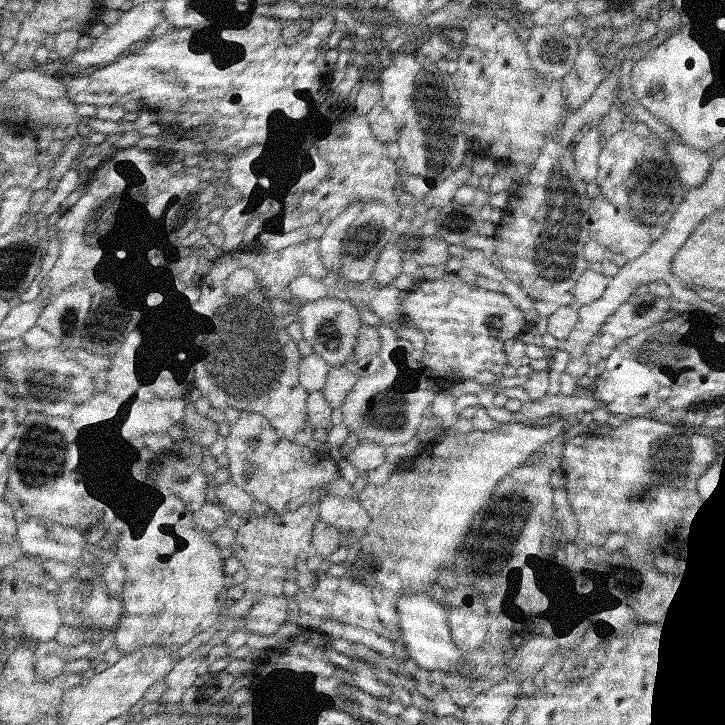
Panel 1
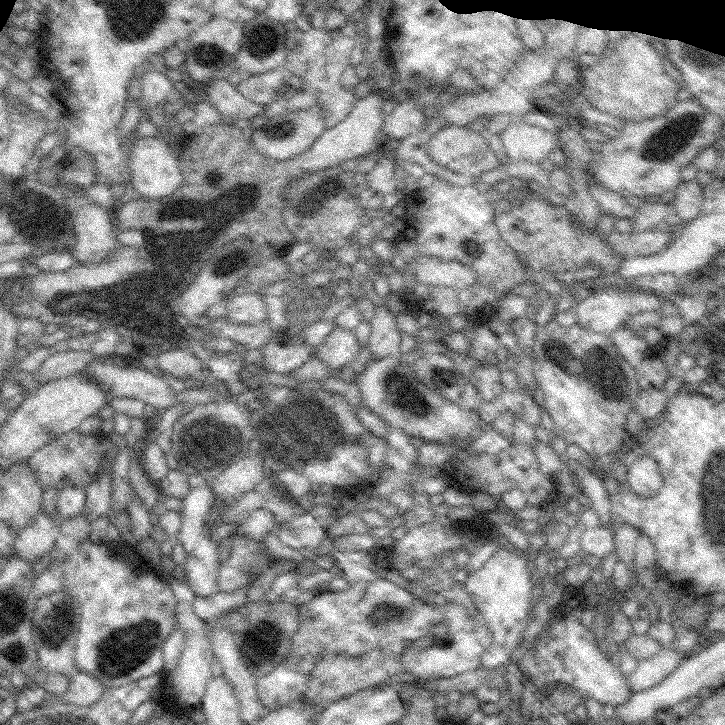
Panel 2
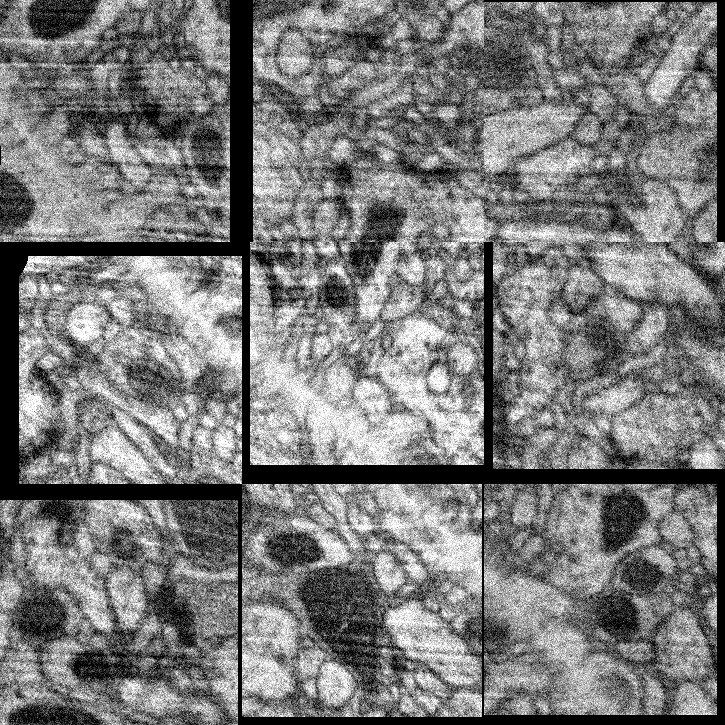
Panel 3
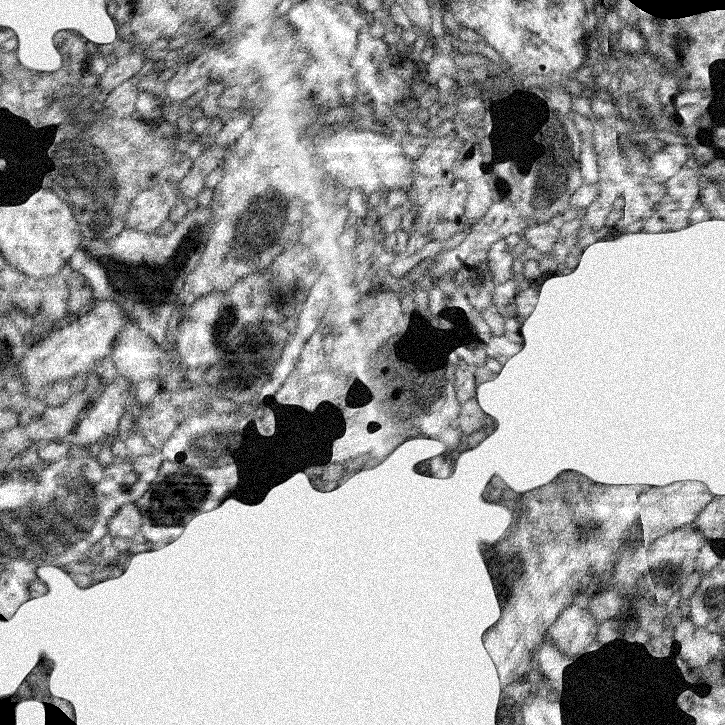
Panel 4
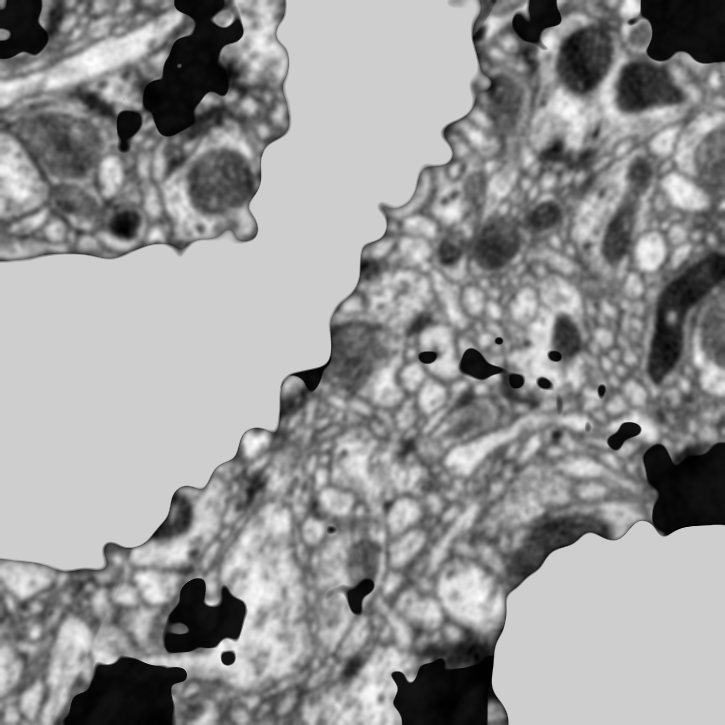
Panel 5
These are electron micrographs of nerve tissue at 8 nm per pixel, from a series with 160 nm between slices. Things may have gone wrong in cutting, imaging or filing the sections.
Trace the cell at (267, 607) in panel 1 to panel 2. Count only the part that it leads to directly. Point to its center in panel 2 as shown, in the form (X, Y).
(56, 365)

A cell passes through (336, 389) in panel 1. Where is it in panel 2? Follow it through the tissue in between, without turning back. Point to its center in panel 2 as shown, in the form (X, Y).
(339, 348)

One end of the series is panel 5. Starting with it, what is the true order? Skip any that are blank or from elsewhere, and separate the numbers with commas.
5, 1, 4, 2, 3

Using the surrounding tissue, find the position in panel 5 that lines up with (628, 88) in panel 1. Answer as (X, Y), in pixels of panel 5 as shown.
(724, 72)

